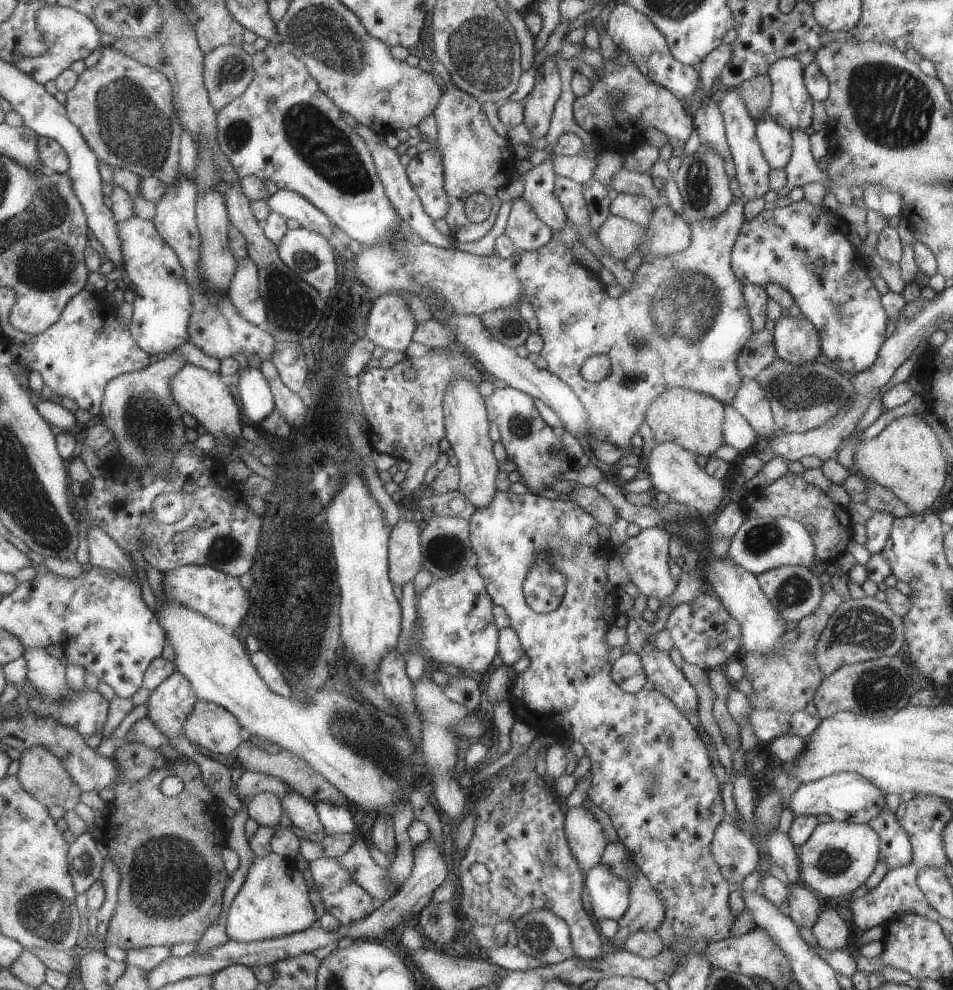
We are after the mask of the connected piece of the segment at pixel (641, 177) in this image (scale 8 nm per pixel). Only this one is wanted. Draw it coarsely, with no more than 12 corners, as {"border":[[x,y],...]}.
{"border":[[621,168],[610,180],[614,194],[645,196],[657,203],[662,195],[647,174]]}

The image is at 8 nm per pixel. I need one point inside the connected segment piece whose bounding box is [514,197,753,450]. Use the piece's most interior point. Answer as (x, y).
(683, 322)

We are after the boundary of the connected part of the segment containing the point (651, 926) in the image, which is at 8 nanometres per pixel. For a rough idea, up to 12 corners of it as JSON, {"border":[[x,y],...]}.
{"border":[[637,871],[629,905],[617,921],[613,946],[637,930],[655,931],[663,904]]}

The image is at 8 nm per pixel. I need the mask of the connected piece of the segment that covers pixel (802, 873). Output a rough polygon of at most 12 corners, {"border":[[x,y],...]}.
{"border":[[867,823],[817,824],[797,849],[801,886],[849,897],[878,864]]}

